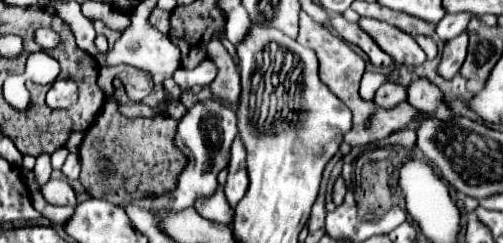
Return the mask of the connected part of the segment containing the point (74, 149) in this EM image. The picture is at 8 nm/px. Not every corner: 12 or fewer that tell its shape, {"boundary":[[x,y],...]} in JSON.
{"boundary":[[86,131],[70,133],[64,143],[70,153],[78,153]]}

